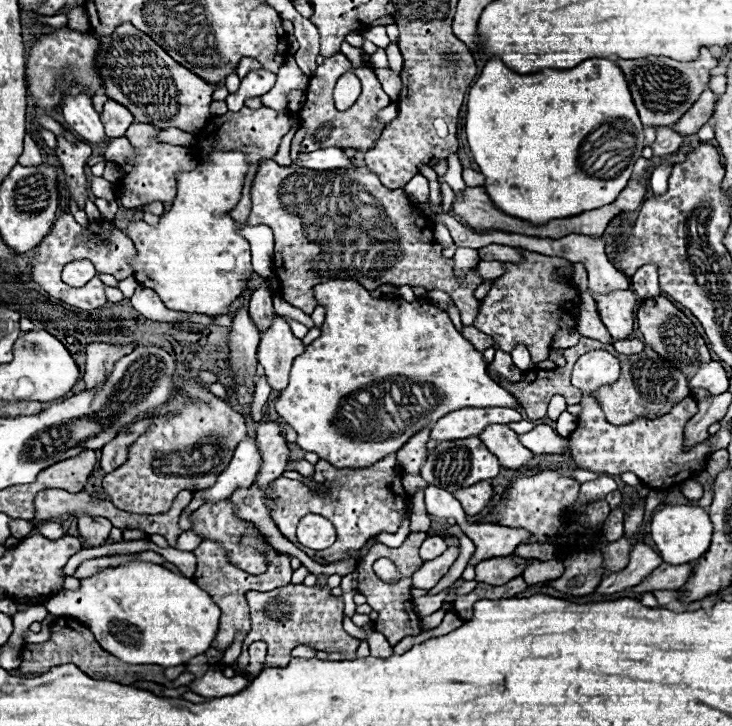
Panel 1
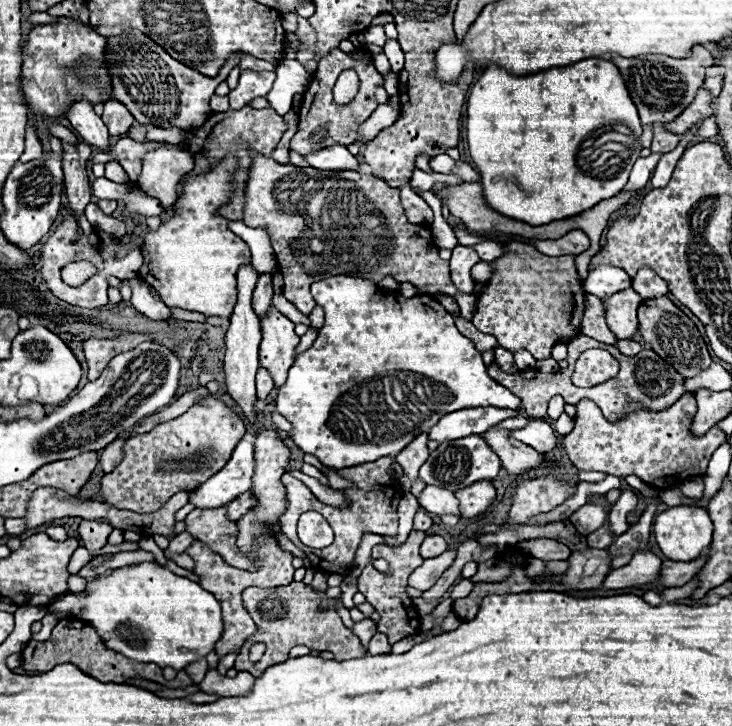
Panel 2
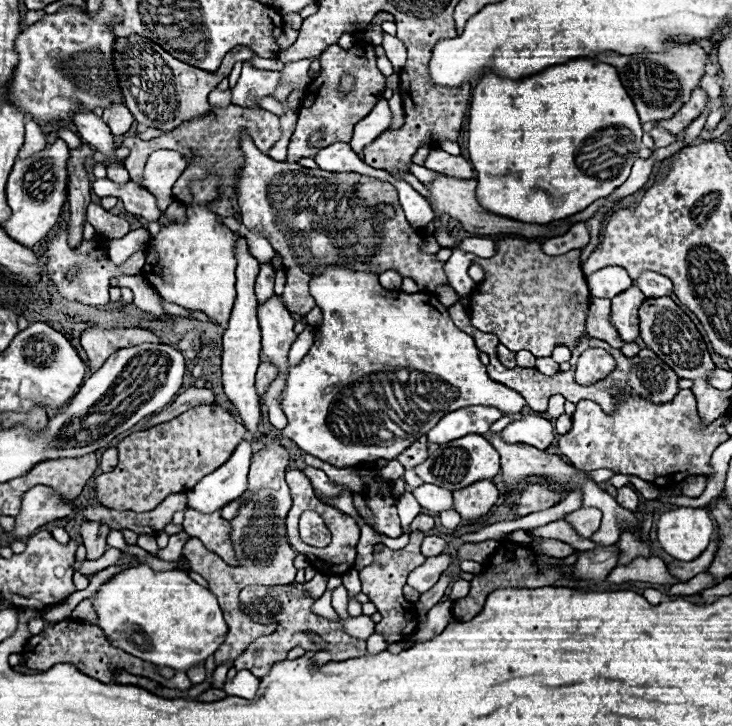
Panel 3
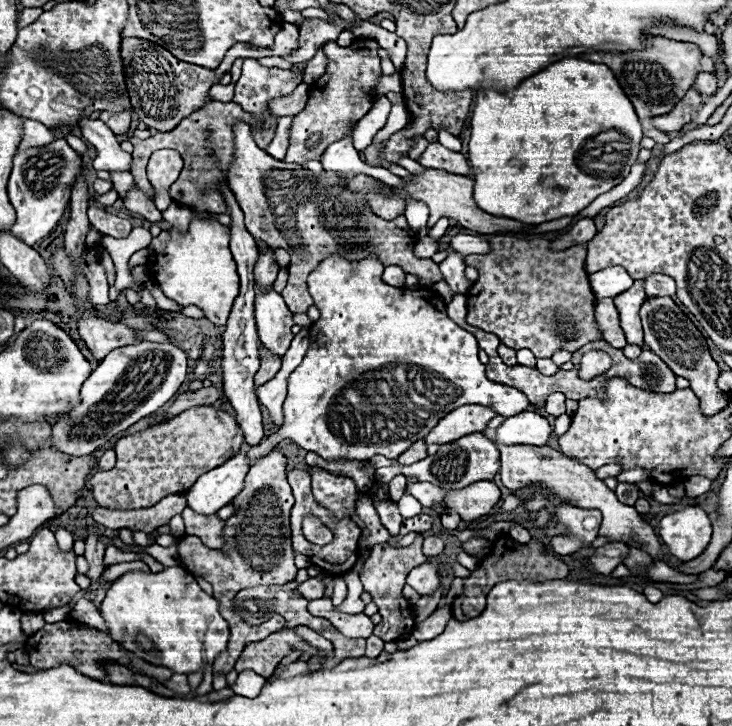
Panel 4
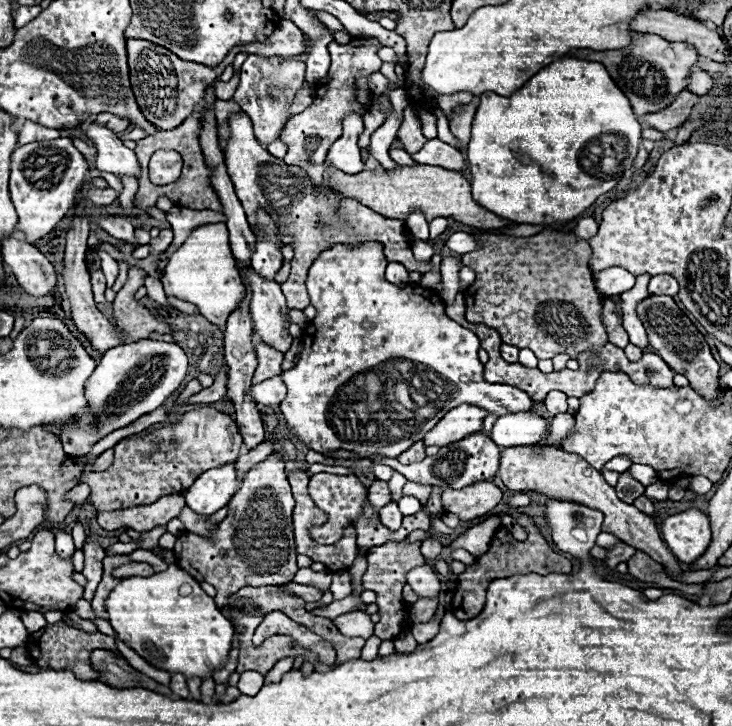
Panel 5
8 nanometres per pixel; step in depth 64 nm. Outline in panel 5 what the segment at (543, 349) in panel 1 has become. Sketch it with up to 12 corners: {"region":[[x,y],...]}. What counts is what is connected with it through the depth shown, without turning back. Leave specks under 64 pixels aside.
{"region":[[490,232],[468,322],[540,360],[608,342],[592,248]]}

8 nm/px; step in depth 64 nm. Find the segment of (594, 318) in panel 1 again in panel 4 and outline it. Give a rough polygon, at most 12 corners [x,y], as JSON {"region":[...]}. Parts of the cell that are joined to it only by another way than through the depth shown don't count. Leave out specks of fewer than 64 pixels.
{"region":[[612,298],[596,302],[596,324],[614,348],[628,344]]}

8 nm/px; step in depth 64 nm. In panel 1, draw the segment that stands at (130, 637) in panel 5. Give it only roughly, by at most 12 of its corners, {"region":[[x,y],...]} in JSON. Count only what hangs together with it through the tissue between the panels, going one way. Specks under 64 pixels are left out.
{"region":[[126,562],[44,602],[128,664],[182,666],[216,638],[194,580]]}

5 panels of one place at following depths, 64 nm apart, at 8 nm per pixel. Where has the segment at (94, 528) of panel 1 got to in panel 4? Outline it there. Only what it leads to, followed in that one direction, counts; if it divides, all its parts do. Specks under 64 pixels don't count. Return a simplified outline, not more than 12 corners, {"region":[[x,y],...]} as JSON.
{"region":[[86,534],[86,576],[92,584],[104,572],[104,548],[98,534]]}

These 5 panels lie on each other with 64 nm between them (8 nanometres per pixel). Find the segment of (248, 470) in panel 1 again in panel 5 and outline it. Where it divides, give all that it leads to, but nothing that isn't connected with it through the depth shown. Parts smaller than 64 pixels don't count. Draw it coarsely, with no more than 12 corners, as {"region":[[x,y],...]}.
{"region":[[235,464],[210,469],[188,490],[186,506],[210,516],[240,487]]}

